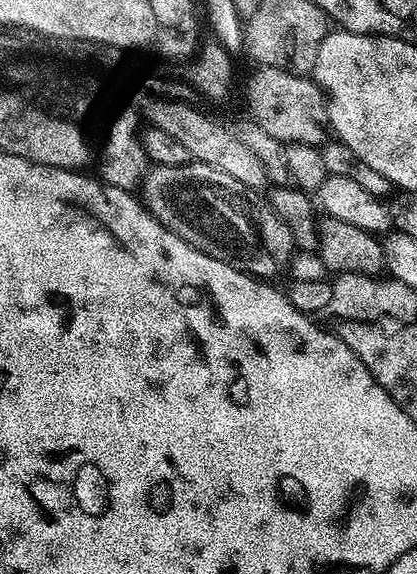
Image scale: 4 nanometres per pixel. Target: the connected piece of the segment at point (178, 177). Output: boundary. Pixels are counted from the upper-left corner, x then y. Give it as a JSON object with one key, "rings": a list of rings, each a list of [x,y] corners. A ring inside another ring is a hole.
{"rings":[[[190,162],[179,166],[158,164],[150,167],[139,185],[139,196],[145,209],[167,230],[171,230],[171,234],[183,238],[183,242],[195,246],[195,250],[211,258],[219,258],[219,262],[227,262],[227,266],[254,278],[273,278],[269,276],[284,273],[294,256],[291,230],[270,205],[262,197],[261,201],[254,189],[245,188],[243,182],[231,178],[231,174],[223,170],[215,170],[215,166]]]}

